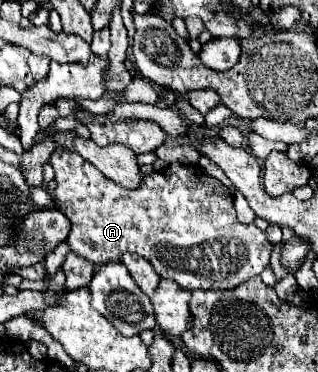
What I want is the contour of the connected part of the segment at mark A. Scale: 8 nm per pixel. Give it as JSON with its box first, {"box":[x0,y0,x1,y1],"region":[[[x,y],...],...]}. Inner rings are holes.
{"box":[50,149,272,291],"region":[[[56,149],[50,157],[50,165],[54,167],[54,205],[70,219],[72,231],[66,239],[72,253],[96,263],[104,265],[106,261],[120,261],[122,253],[136,253],[146,257],[154,271],[182,285],[186,291],[196,289],[234,289],[248,279],[258,277],[270,263],[272,245],[266,239],[264,231],[256,225],[244,225],[236,219],[234,197],[228,187],[224,187],[218,179],[206,175],[202,167],[186,167],[180,163],[172,163],[162,171],[154,171],[144,177],[142,189],[126,191],[114,181],[106,179],[90,161],[82,159],[78,153],[68,149]]]}

